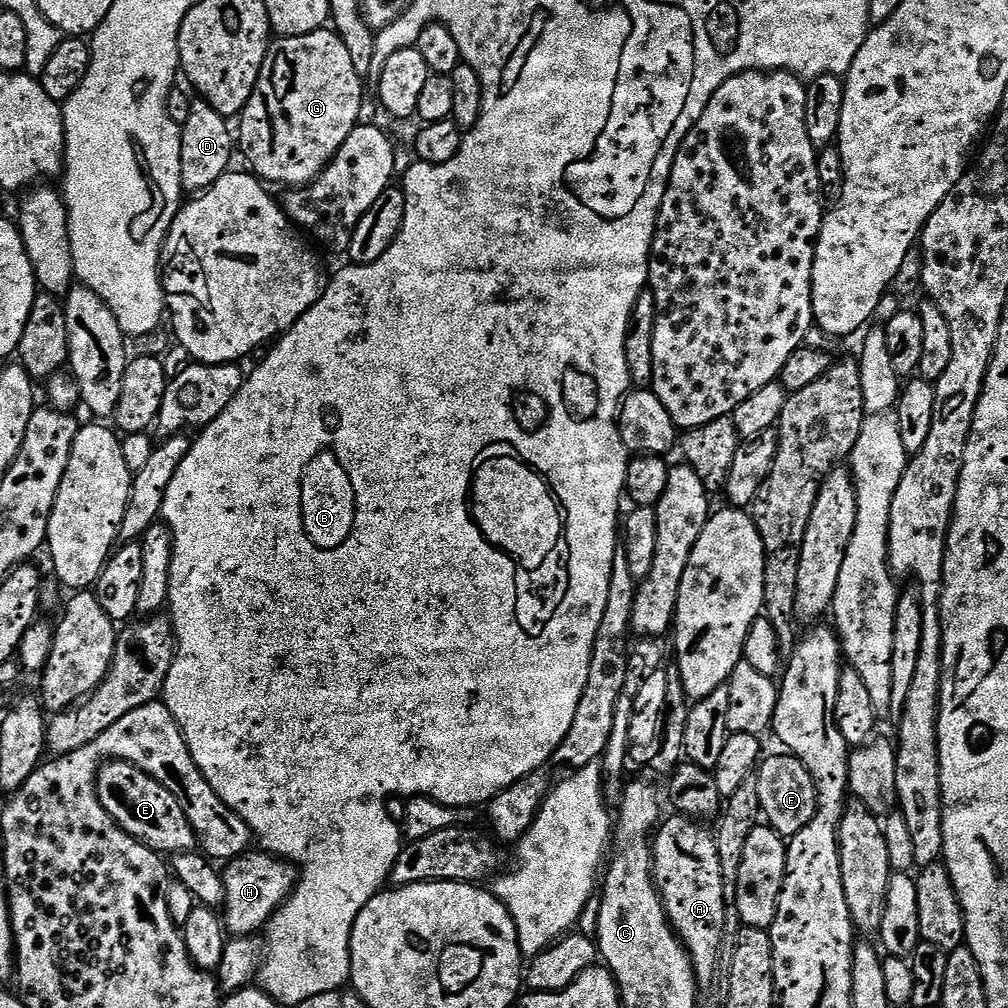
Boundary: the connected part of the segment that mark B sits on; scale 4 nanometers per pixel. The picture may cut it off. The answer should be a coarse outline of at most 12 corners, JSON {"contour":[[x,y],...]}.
{"contour":[[334,454],[296,476],[312,552],[352,548],[360,496]]}

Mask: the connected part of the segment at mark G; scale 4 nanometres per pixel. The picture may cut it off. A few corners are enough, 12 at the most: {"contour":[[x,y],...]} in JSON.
{"contour":[[335,31],[273,39],[238,148],[312,183],[361,123]]}

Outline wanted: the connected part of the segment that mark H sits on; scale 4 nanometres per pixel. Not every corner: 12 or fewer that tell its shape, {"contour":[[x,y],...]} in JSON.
{"contour":[[263,850],[223,869],[222,923],[251,937],[272,919],[299,869]]}

